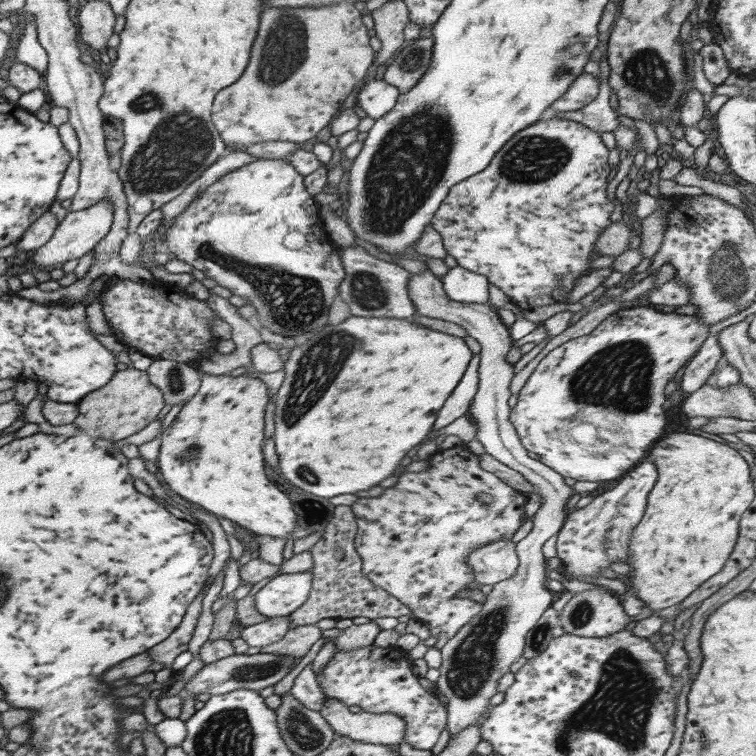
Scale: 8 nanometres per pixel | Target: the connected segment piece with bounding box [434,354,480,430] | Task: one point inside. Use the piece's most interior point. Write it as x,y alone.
458,404

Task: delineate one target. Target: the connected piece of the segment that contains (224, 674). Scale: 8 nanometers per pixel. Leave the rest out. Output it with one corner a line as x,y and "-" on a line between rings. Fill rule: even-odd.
234,654
216,660
216,662
205,664
188,683
181,685
181,687
194,695
204,692
204,694
210,694
211,696
229,695
238,689
260,691
266,686
272,686
280,682
299,662
300,660
295,660
295,658
289,656
281,656
281,654

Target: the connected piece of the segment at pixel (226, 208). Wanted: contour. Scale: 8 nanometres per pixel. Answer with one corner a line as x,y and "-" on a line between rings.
259,158
257,161
222,175
216,182
207,186
179,215
173,218
173,223
165,232
165,246
163,251
176,254
176,259
184,261
186,264
192,266
192,268
196,268
196,270
202,270
207,278
216,280
218,285
228,288
232,294
245,298
247,304
252,304
256,308
256,314
262,327
283,337
300,336
300,334
306,334
310,330
318,330
318,328
326,326
328,324
330,305
339,294
340,285
346,276
340,251
331,242
322,226
319,214
320,207
314,201
314,197
306,191
306,186
303,183
304,177
286,159

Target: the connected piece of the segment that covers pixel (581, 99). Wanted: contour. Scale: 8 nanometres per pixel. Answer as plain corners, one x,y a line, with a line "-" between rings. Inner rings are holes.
583,72
574,80
568,90
551,104
550,110
555,112
572,112
589,105
600,92
600,80
593,74

